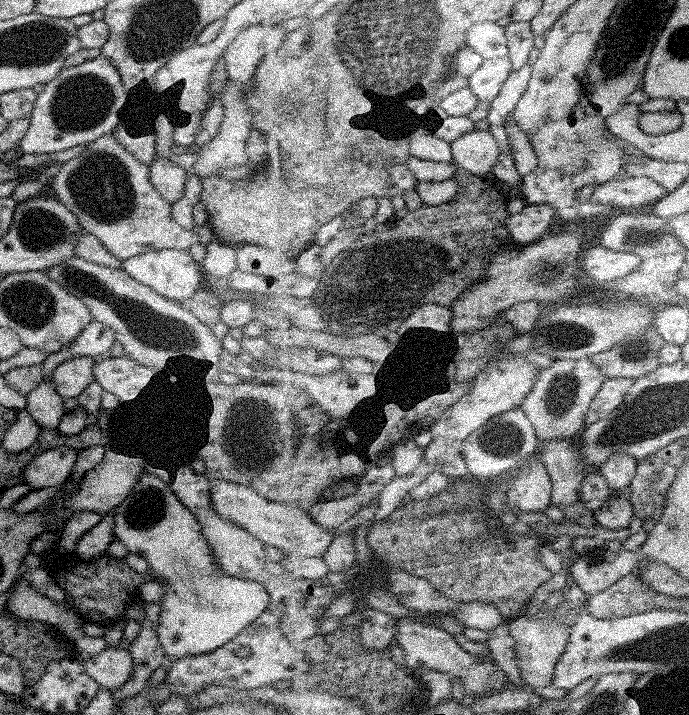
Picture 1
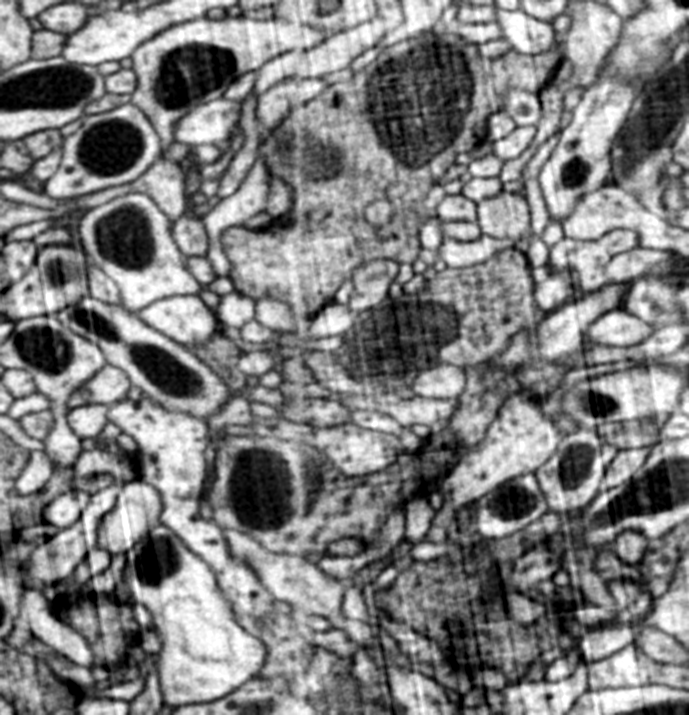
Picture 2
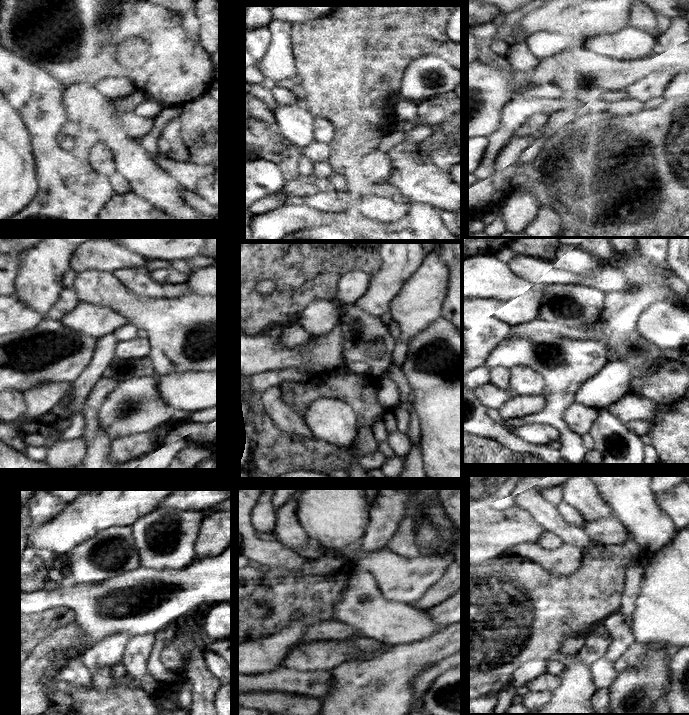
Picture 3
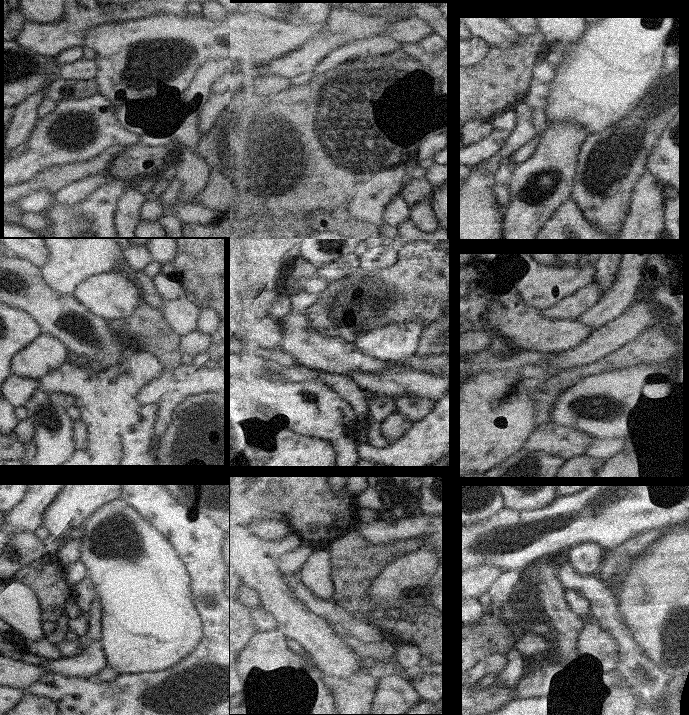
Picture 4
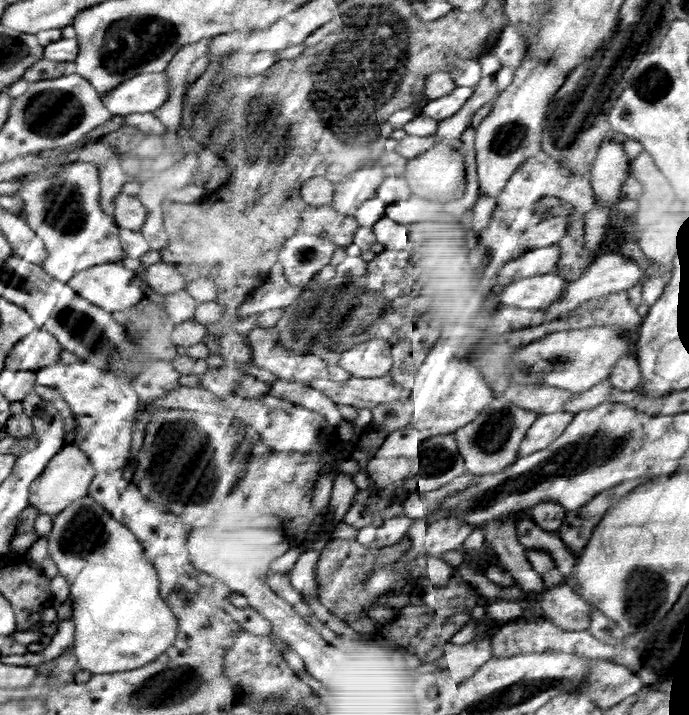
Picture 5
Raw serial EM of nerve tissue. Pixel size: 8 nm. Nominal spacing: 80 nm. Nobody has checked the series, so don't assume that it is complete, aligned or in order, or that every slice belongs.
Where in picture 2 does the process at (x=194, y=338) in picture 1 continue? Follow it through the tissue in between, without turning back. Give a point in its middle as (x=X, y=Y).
(x=166, y=372)

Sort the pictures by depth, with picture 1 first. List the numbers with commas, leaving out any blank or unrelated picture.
1, 2, 5, 4, 3

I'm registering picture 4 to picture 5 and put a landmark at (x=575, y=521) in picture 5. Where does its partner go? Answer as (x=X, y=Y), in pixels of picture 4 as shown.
(x=612, y=560)

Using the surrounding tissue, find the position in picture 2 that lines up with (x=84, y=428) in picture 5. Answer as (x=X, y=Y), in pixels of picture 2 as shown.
(x=157, y=459)

